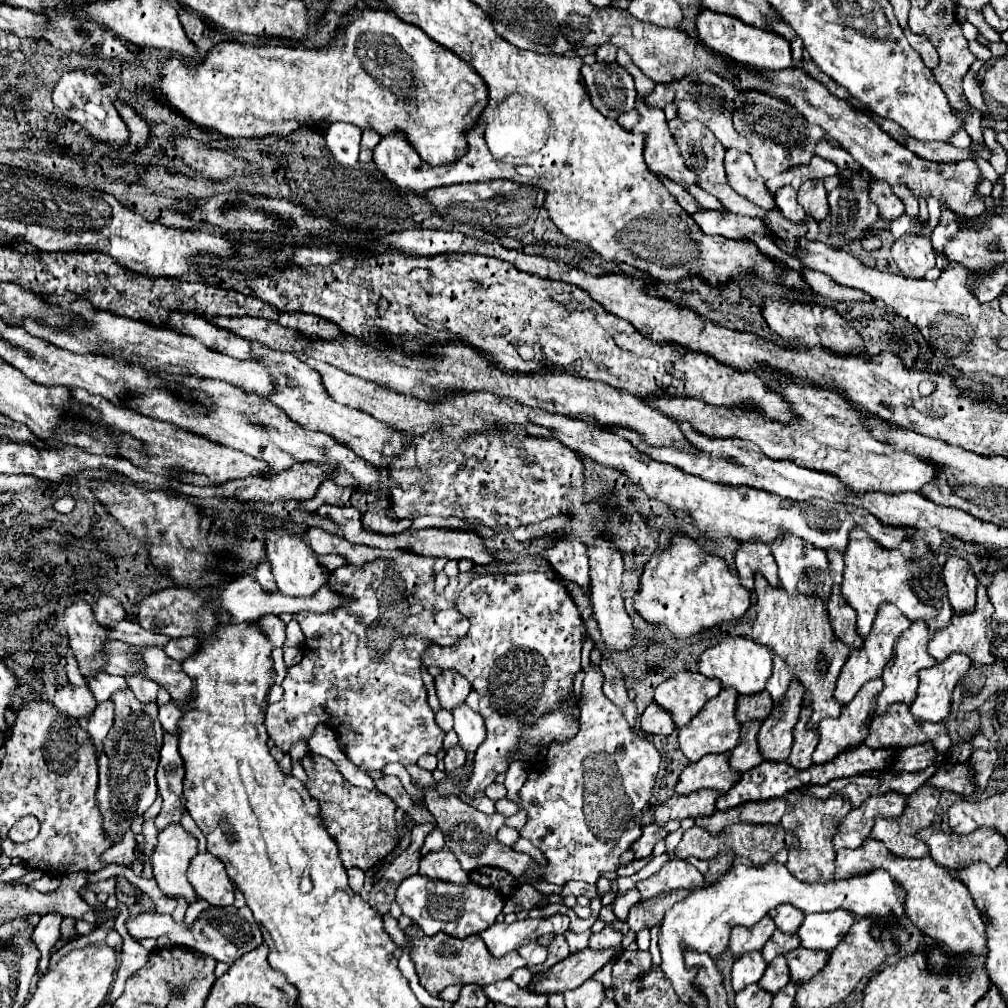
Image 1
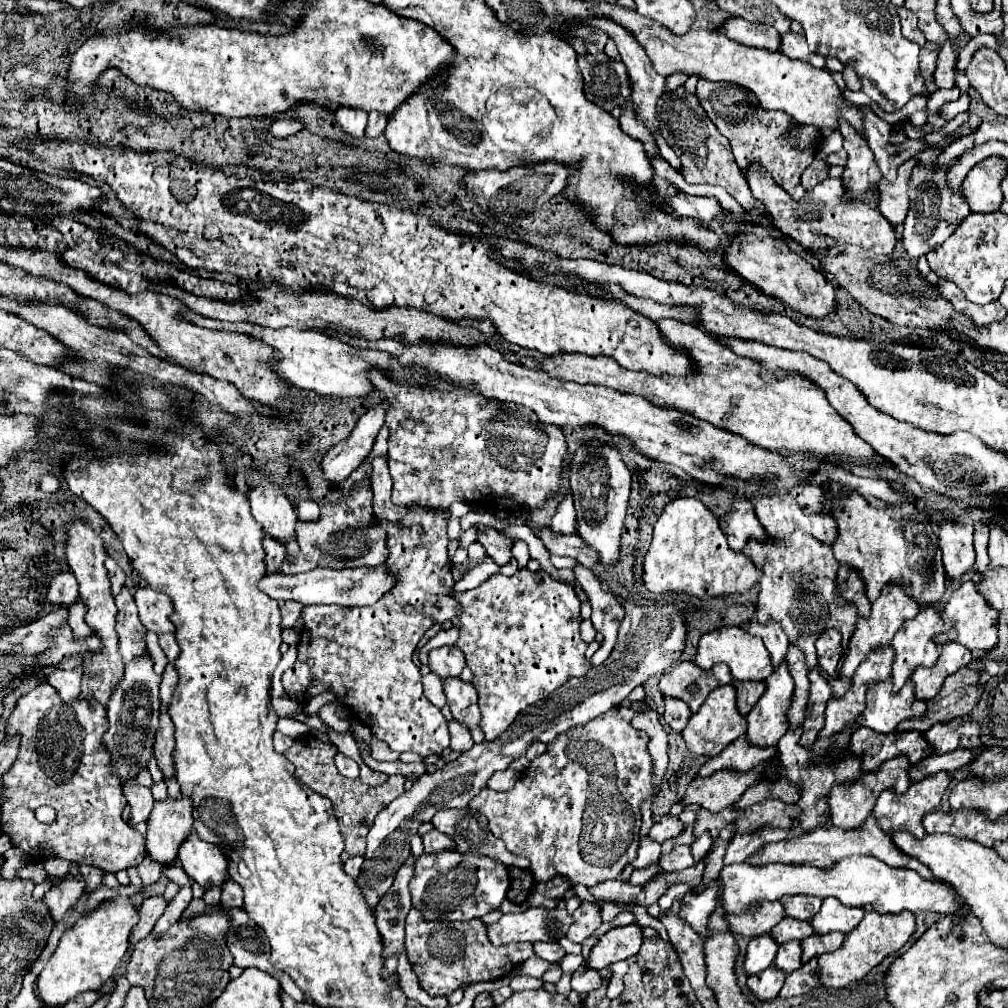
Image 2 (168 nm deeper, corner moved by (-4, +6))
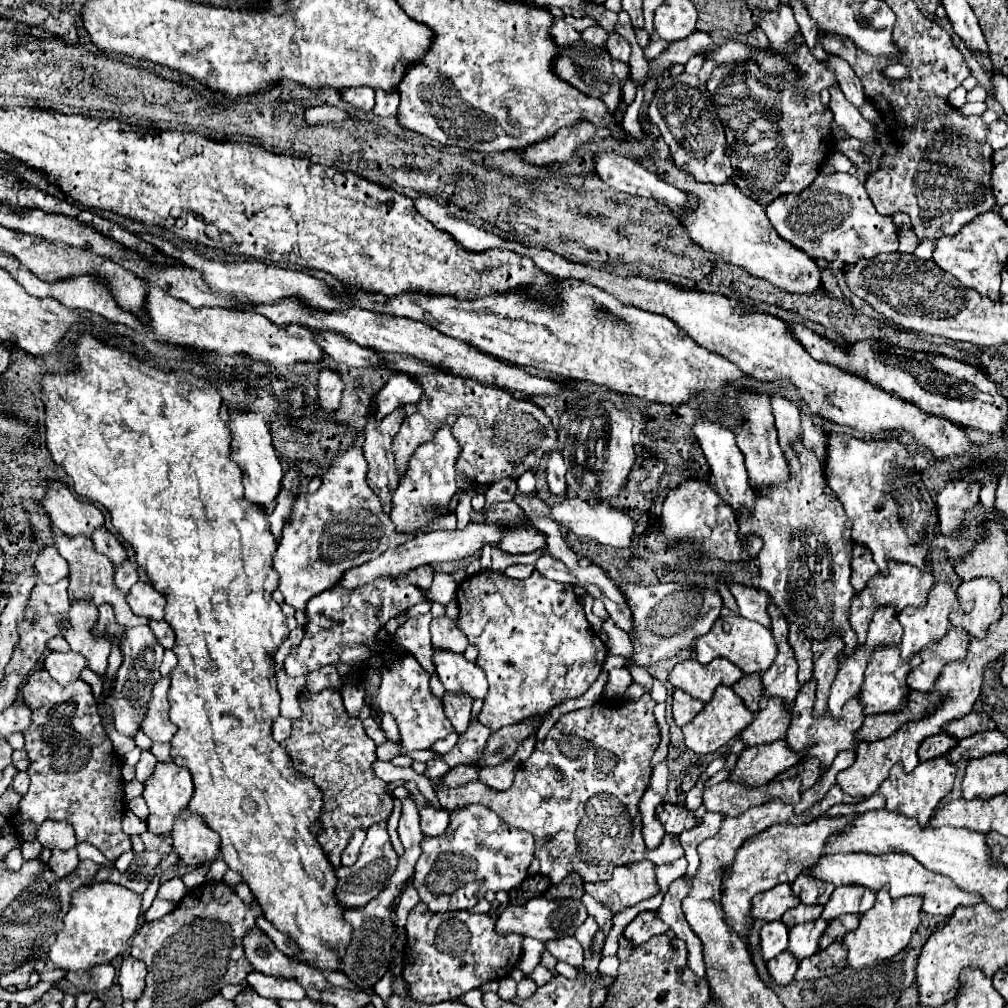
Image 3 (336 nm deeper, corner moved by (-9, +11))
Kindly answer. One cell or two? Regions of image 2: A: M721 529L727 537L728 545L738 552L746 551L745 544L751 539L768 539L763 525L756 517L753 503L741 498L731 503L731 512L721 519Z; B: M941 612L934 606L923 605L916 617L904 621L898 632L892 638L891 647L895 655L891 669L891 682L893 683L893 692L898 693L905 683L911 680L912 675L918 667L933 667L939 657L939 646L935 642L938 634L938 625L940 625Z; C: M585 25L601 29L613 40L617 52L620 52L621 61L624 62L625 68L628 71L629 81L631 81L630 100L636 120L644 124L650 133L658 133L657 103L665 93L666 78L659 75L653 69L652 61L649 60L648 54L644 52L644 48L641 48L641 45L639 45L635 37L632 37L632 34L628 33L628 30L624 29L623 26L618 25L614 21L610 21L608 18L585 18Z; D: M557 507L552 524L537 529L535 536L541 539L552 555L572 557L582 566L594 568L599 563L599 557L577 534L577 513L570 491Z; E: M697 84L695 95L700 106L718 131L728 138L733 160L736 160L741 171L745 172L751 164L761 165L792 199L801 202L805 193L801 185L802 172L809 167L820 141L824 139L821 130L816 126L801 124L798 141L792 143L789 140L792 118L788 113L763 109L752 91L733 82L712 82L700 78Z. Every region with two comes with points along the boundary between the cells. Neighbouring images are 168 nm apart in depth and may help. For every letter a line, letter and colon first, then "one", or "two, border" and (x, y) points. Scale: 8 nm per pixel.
A: one
B: one
C: one
D: two, border (549, 526), (555, 533), (576, 534)
E: one

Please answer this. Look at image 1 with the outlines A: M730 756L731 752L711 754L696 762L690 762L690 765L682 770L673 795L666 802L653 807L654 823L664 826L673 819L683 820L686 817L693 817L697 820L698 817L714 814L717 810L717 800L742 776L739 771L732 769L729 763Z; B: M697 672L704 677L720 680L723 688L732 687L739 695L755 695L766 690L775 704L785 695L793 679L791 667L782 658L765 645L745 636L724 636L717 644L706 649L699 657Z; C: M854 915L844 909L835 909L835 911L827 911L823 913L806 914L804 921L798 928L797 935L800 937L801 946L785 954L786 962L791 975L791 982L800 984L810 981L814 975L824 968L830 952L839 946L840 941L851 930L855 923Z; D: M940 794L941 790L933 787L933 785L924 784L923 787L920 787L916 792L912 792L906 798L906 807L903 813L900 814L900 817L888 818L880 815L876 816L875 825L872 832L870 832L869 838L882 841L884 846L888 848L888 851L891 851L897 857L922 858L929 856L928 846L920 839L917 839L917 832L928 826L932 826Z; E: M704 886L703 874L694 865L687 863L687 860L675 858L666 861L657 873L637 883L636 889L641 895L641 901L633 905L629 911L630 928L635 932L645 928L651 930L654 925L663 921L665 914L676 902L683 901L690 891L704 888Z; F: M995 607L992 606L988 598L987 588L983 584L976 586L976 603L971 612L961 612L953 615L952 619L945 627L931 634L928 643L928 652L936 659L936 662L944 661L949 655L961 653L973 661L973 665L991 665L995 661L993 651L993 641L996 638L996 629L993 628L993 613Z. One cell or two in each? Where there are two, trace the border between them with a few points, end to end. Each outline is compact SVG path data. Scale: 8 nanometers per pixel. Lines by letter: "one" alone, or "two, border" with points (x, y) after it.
A: two, border (725, 791), (715, 788), (699, 788), (688, 794), (674, 792)
B: two, border (771, 652), (771, 674), (764, 685), (765, 689)
C: two, border (800, 946), (806, 946), (814, 950), (827, 950), (829, 952)
D: one
E: two, border (689, 891), (687, 889), (663, 890), (656, 896), (641, 900)
F: one

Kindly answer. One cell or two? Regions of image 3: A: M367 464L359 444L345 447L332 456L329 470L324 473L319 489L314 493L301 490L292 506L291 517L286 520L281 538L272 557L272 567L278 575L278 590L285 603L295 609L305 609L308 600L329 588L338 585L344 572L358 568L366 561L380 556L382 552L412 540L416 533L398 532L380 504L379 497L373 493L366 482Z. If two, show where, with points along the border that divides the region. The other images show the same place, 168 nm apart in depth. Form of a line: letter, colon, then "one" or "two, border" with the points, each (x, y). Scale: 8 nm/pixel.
A: one

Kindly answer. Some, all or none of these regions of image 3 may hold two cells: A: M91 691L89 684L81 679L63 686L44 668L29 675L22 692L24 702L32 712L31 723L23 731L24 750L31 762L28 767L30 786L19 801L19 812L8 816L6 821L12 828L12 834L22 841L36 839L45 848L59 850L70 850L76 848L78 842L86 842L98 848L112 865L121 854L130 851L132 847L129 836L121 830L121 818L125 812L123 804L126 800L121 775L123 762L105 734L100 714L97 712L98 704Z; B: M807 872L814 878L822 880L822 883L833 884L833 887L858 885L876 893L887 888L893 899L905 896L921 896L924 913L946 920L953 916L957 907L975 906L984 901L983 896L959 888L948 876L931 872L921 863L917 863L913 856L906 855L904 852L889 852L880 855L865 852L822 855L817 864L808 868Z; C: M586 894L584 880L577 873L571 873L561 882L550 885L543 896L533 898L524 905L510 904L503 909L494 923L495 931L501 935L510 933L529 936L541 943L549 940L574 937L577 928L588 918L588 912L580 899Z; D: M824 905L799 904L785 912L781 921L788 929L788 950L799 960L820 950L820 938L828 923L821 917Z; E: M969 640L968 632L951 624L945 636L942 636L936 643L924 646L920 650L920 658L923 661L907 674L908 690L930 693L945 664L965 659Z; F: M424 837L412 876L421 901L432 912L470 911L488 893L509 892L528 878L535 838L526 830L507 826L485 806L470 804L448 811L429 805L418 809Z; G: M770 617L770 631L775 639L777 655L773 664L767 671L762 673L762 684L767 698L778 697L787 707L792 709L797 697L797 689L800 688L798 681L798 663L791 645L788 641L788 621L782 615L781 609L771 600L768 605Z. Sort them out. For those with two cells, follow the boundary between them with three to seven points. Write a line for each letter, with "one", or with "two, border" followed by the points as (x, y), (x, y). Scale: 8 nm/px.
A: two, border (36, 838), (38, 826), (48, 817), (52, 817), (65, 819), (72, 826), (77, 842)
B: one
C: two, border (543, 895), (550, 898), (575, 897), (579, 899)
D: two, border (820, 917), (795, 924), (788, 929)
E: one
F: two, border (450, 811), (446, 828), (439, 835), (424, 836)
G: one

